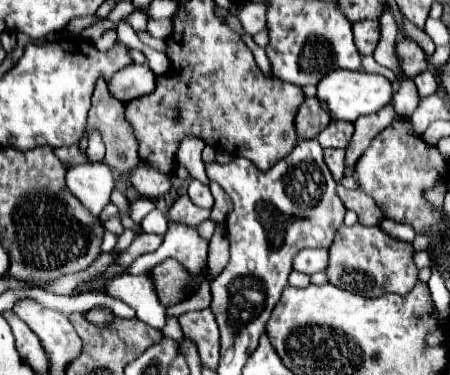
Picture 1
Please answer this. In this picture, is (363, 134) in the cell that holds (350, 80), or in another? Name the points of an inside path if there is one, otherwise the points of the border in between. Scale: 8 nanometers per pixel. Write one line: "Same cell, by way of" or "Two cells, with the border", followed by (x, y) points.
Two cells, with the border (354, 122), (362, 116), (377, 114), (377, 111), (384, 109), (392, 102)

